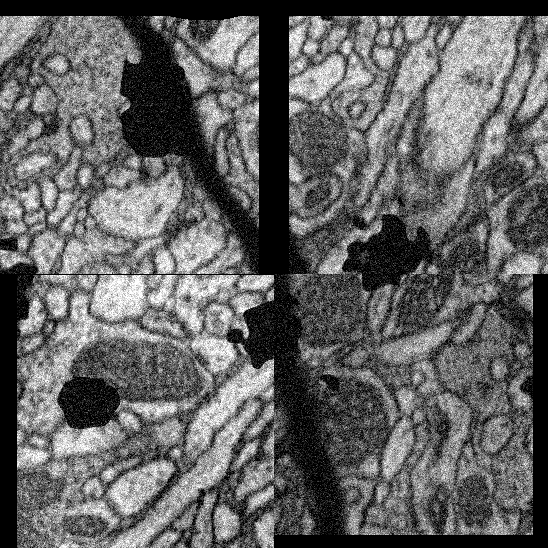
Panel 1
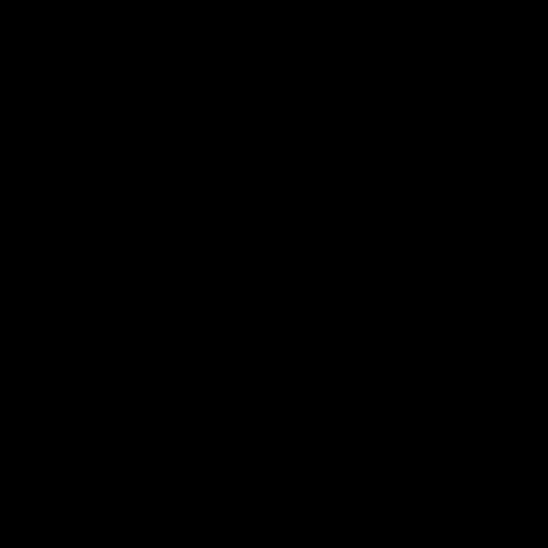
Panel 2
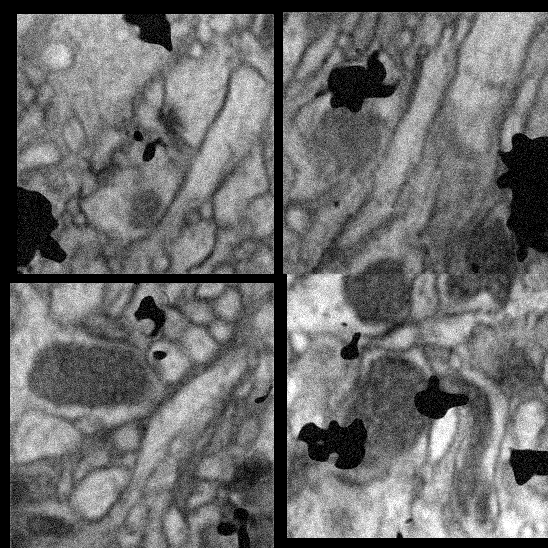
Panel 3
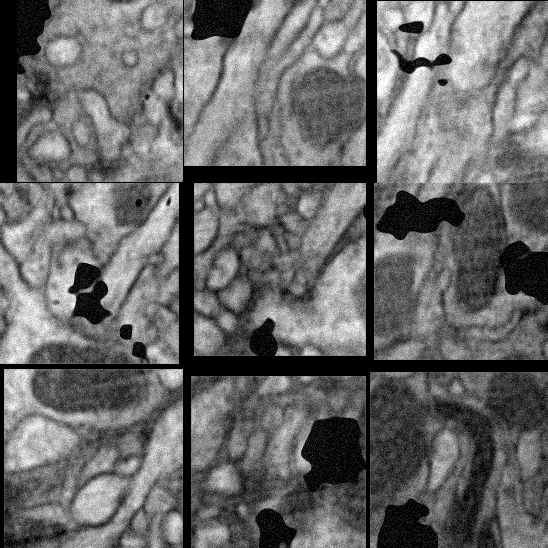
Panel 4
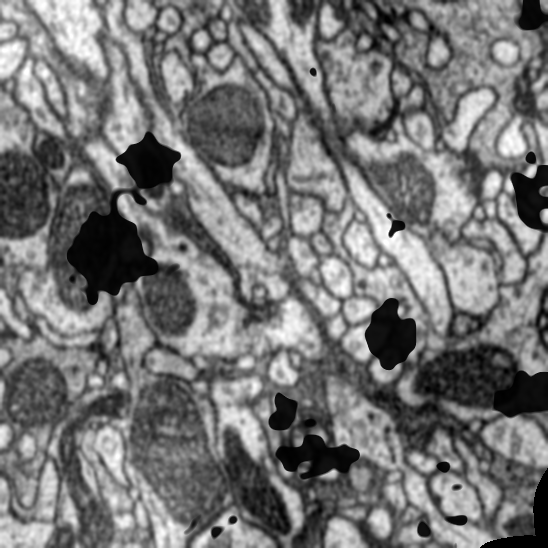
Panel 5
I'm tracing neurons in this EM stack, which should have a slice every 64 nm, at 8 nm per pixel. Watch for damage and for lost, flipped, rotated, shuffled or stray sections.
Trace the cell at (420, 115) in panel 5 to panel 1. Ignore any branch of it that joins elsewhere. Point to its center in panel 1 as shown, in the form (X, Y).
(151, 164)

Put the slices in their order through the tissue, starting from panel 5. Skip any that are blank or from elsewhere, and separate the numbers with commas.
5, 4, 3, 1

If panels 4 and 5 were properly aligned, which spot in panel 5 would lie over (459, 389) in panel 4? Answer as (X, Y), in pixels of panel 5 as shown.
(93, 383)

